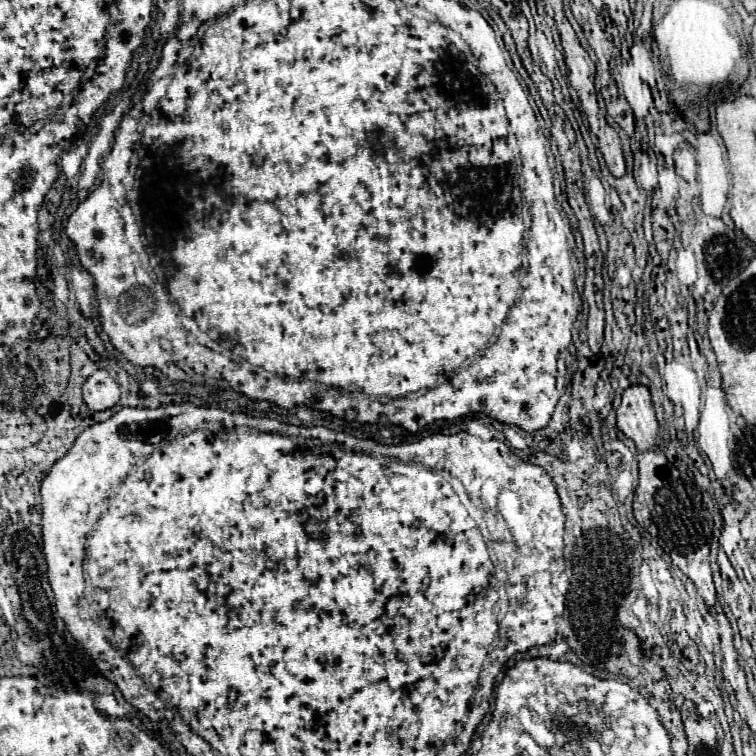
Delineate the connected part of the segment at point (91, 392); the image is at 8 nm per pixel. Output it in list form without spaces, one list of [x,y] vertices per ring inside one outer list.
[[[98,369],[82,385],[82,395],[84,395],[84,403],[92,411],[104,411],[104,409],[110,409],[110,407],[114,407],[118,403],[120,387],[108,375],[108,371]]]

